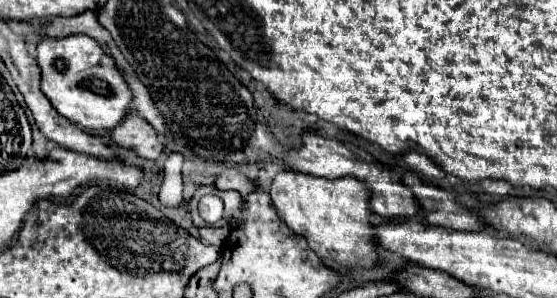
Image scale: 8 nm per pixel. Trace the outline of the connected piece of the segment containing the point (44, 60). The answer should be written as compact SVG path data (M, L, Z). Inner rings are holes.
M69 35L69 37L59 37L59 39L45 37L37 45L35 61L41 69L43 95L51 101L51 105L59 111L59 115L67 117L71 123L75 123L79 127L89 127L95 131L101 131L101 129L109 131L121 123L121 119L129 113L129 109L133 109L131 107L131 91L129 91L121 71L117 69L115 61L101 51L101 47L97 45L95 39L91 39L87 35Z

